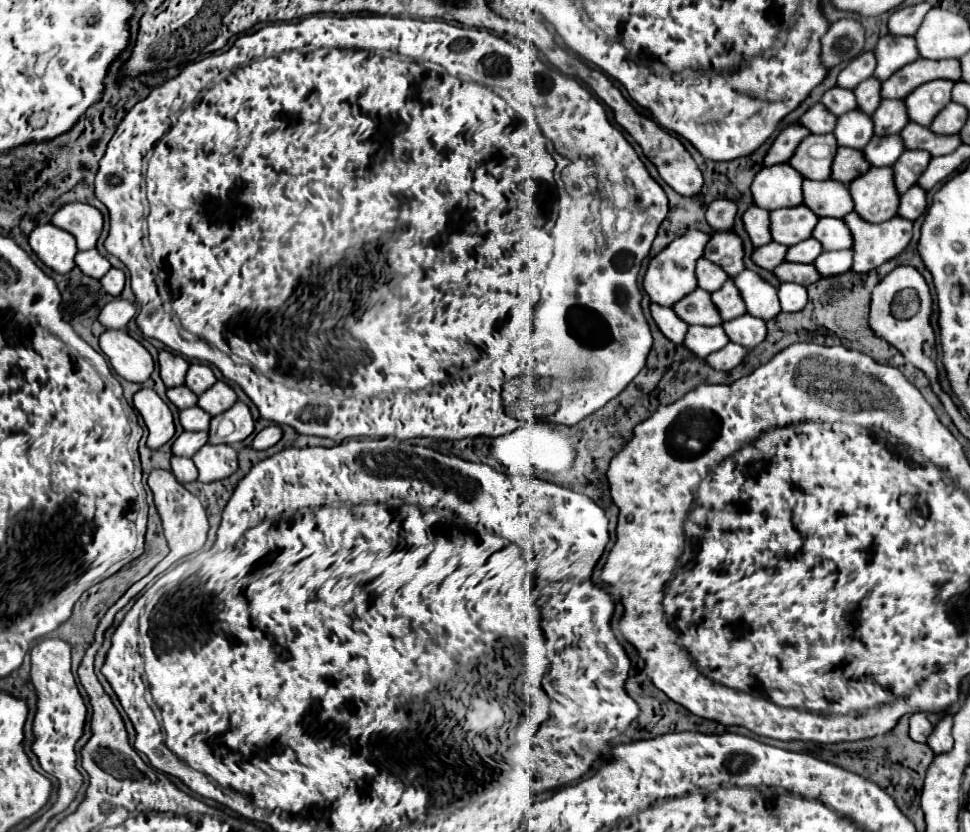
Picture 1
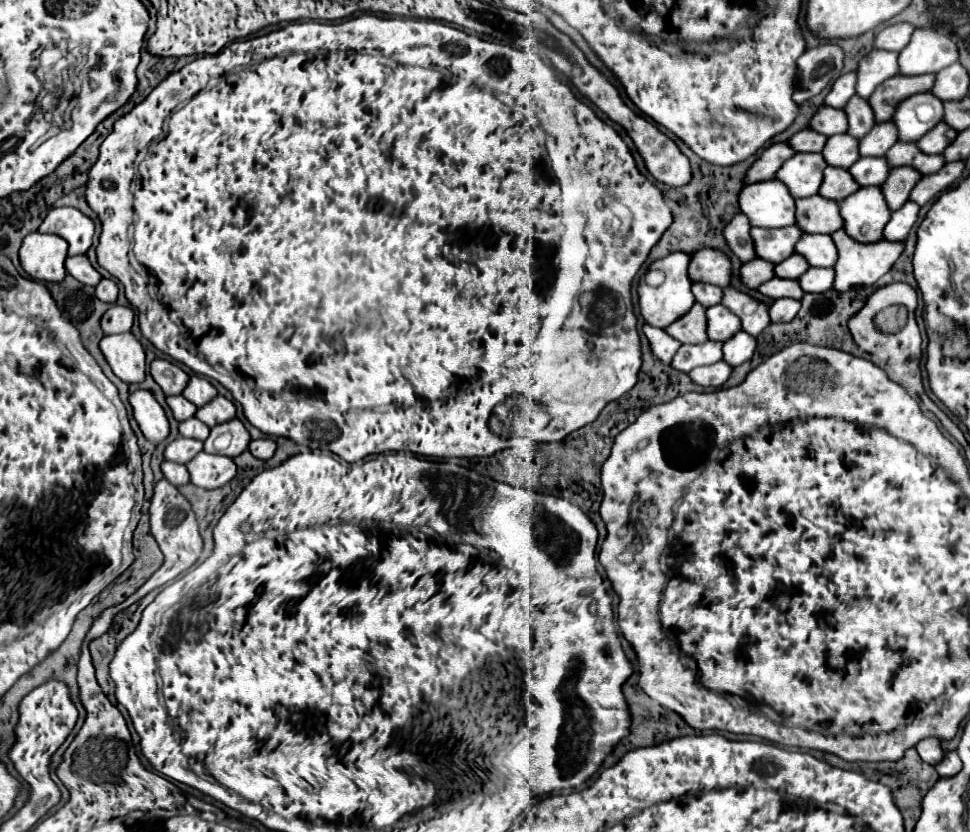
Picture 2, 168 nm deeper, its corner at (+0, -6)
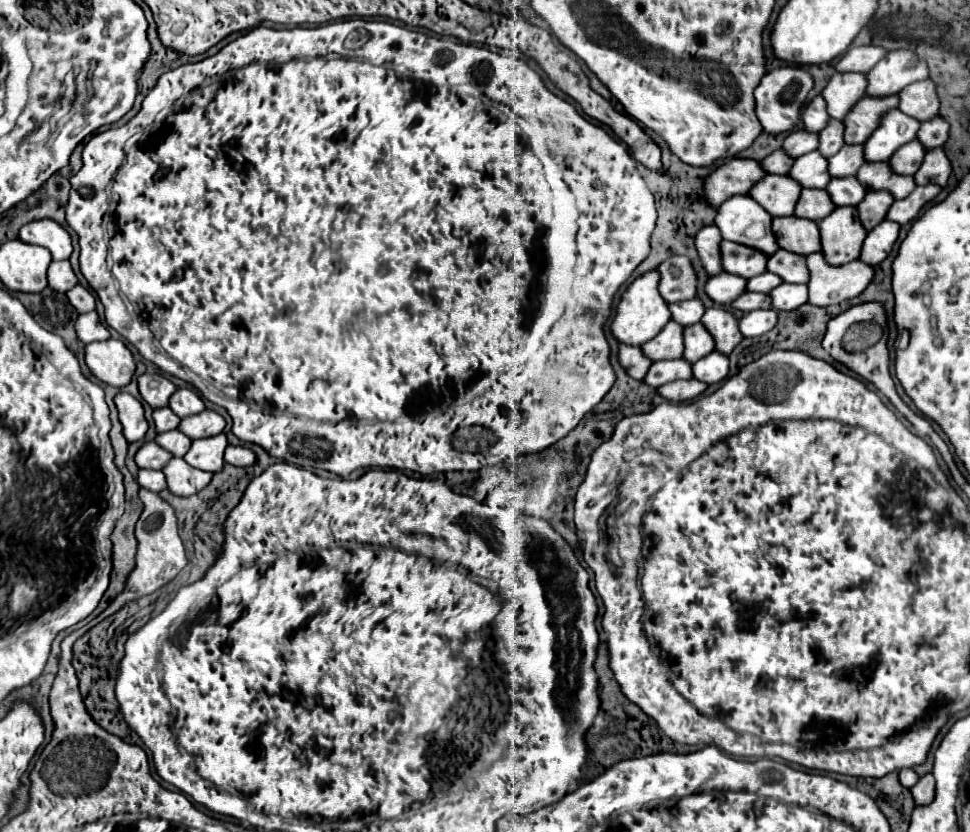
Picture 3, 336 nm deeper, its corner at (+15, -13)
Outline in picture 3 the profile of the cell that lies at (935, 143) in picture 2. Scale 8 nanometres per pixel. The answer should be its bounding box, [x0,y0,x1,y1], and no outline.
[889,140,927,174]

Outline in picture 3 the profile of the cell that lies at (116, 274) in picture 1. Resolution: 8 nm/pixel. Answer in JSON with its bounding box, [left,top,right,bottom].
[67,284,95,314]

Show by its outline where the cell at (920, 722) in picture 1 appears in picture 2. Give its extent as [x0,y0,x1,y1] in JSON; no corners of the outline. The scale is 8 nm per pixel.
[916,739,944,765]

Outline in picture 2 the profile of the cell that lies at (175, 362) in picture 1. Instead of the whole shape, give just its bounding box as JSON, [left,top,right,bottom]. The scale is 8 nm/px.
[150,359,190,395]

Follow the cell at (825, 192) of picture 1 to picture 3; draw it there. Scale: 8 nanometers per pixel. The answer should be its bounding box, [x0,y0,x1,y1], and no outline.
[773,216,821,256]

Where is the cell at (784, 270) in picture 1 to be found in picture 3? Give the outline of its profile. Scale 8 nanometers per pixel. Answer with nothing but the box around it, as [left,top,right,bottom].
[731,292,771,312]

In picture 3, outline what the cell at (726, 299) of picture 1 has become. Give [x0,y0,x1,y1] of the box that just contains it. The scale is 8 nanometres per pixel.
[683,322,715,364]

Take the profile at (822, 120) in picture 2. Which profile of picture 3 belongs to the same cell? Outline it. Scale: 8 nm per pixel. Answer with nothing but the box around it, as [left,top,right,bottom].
[783,130,817,158]

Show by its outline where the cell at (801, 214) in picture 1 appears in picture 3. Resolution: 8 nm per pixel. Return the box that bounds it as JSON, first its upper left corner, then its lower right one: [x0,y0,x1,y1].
[721,240,769,280]

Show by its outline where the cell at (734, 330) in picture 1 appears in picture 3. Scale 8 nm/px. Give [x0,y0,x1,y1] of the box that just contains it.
[693,350,729,384]

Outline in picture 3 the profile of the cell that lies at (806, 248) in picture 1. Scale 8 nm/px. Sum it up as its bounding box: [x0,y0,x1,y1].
[747,272,781,294]

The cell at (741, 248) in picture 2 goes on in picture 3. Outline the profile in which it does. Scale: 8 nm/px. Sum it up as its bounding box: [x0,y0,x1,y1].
[695,226,723,276]

